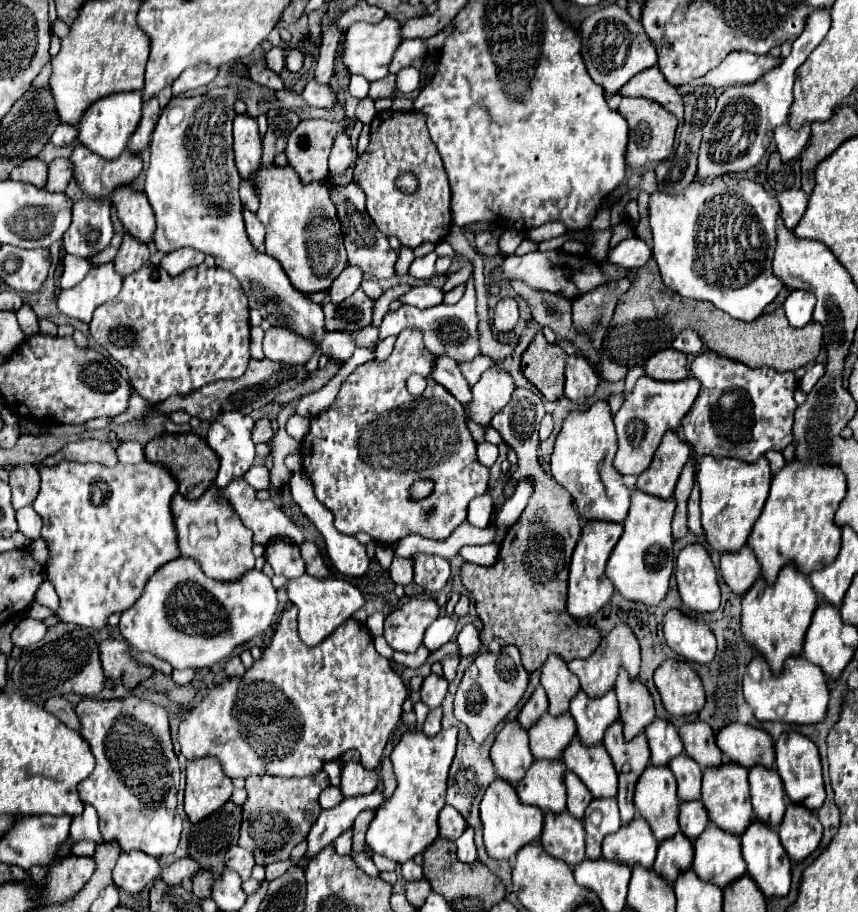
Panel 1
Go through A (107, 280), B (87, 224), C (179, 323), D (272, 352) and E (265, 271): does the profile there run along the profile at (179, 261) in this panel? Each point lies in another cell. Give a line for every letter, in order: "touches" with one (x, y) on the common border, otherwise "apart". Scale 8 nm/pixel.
A: apart
B: apart
C: touches (180, 272)
D: apart
E: touches (187, 247)

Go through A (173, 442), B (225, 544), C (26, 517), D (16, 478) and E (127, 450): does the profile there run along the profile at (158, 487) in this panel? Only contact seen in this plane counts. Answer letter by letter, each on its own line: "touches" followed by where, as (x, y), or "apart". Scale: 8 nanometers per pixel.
A: touches (165, 470)
B: touches (173, 524)
C: touches (40, 519)
D: touches (39, 487)
E: touches (129, 466)

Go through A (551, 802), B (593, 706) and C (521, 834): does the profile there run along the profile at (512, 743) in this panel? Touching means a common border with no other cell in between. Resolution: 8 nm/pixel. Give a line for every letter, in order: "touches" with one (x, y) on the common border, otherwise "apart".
A: touches (525, 773)
B: apart
C: touches (505, 781)

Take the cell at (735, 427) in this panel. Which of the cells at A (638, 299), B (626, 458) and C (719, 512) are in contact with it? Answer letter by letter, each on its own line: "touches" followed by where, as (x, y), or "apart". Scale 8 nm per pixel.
A: touches (744, 363)
B: touches (695, 399)
C: touches (731, 458)

